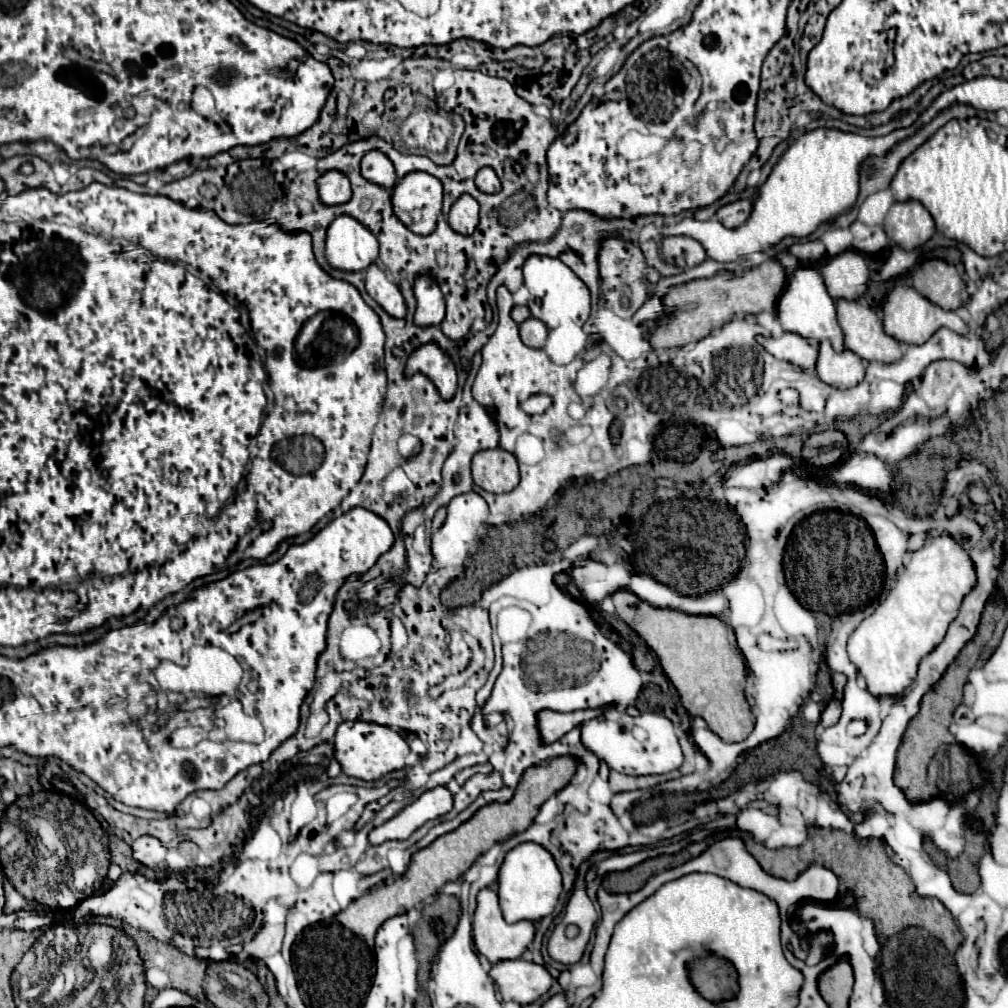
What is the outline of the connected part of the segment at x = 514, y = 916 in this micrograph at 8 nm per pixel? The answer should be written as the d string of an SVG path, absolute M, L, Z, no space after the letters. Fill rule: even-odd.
M524 842L506 854L504 864L500 866L496 892L498 892L500 910L506 922L510 924L520 920L538 922L544 916L552 914L554 906L558 904L558 896L562 892L562 876L552 854L546 848L534 842Z

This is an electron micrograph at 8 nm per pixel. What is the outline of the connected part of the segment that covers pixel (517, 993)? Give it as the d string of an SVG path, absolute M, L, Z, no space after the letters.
M522 958L494 964L490 976L498 986L502 1000L516 1002L520 1006L536 1002L552 986L552 976L544 966Z

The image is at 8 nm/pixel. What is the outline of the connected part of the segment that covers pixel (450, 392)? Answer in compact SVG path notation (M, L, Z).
M424 344L410 356L404 374L406 378L410 378L410 374L414 372L426 374L426 378L434 382L442 398L452 398L456 394L458 388L456 366L450 360L450 356L444 350L440 350L436 344Z

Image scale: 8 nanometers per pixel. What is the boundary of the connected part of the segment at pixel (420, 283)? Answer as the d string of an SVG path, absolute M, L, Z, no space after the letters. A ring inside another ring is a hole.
M420 276L414 286L416 314L414 324L420 328L438 326L444 320L444 296L430 276Z

